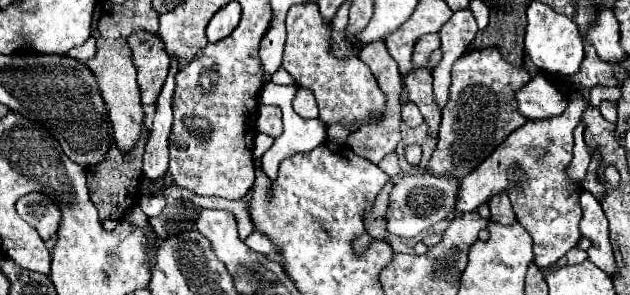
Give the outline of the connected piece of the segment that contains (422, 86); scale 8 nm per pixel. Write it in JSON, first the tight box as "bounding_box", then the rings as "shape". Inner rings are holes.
{"bounding_box":[405,70,441,138],"shape":[[[413,70],[409,76],[405,76],[405,88],[409,94],[409,100],[417,104],[421,110],[425,124],[427,124],[427,134],[431,138],[437,138],[439,132],[439,122],[441,122],[441,112],[435,102],[433,94],[433,76],[429,70]]]}

